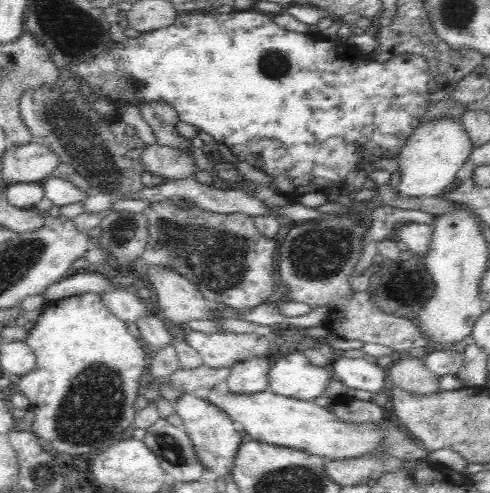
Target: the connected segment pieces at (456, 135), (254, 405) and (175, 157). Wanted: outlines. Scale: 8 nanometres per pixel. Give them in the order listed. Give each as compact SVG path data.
M437 118L420 125L406 140L397 154L400 195L411 198L432 198L453 187L458 171L472 152L468 134L455 118Z
M211 388L202 398L220 408L239 429L246 432L246 436L258 442L274 444L276 448L304 450L332 461L383 451L380 450L380 431L377 426L355 426L340 422L328 408L320 408L313 401L285 398L268 390L257 394L236 394L229 390L221 394L215 388Z
M155 143L148 145L140 156L145 171L164 179L185 179L198 170L192 156L184 151Z

